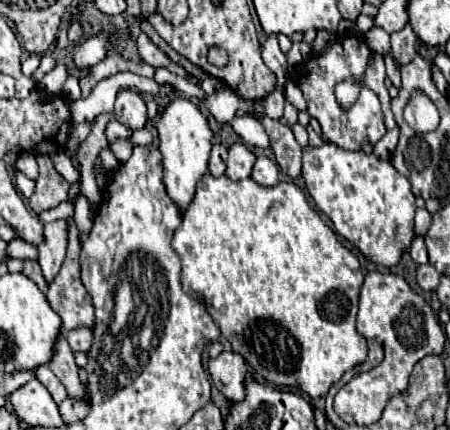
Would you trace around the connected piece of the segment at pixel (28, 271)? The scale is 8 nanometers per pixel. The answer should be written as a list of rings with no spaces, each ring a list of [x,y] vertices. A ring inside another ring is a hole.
[[[24,260],[24,270],[22,270],[28,278],[32,278],[42,290],[46,290],[46,282],[42,278],[42,272],[40,272],[40,264],[38,262],[32,262],[32,260]]]

